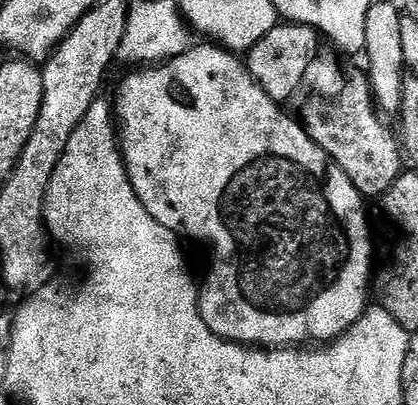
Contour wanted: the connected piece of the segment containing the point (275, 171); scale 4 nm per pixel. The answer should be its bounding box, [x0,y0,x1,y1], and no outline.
[112,45,374,349]

